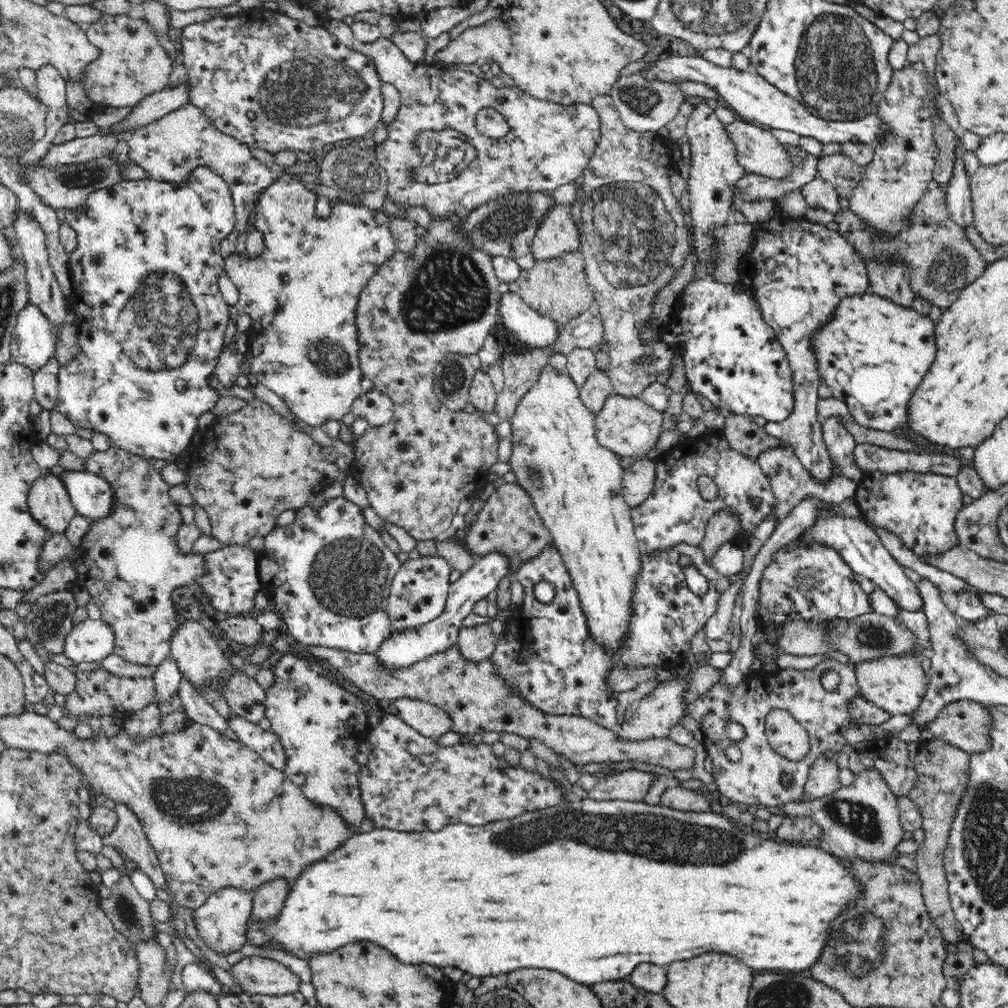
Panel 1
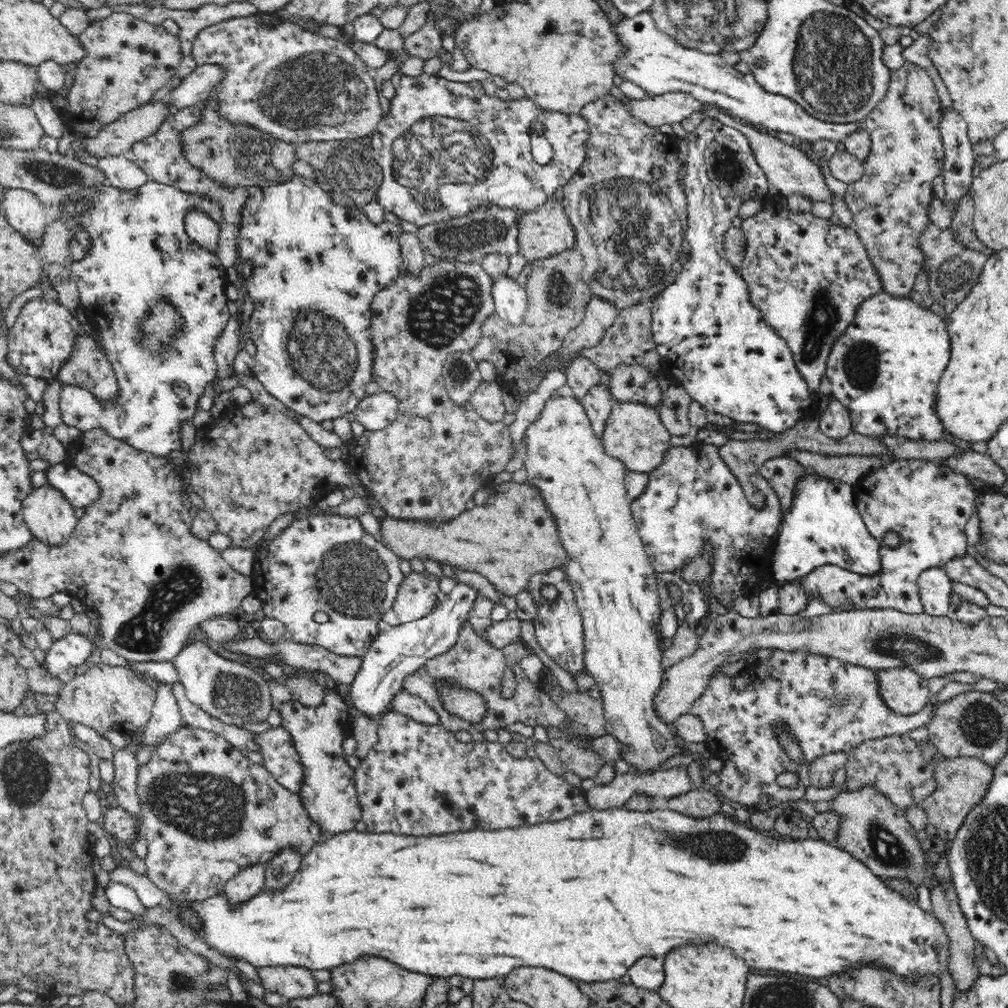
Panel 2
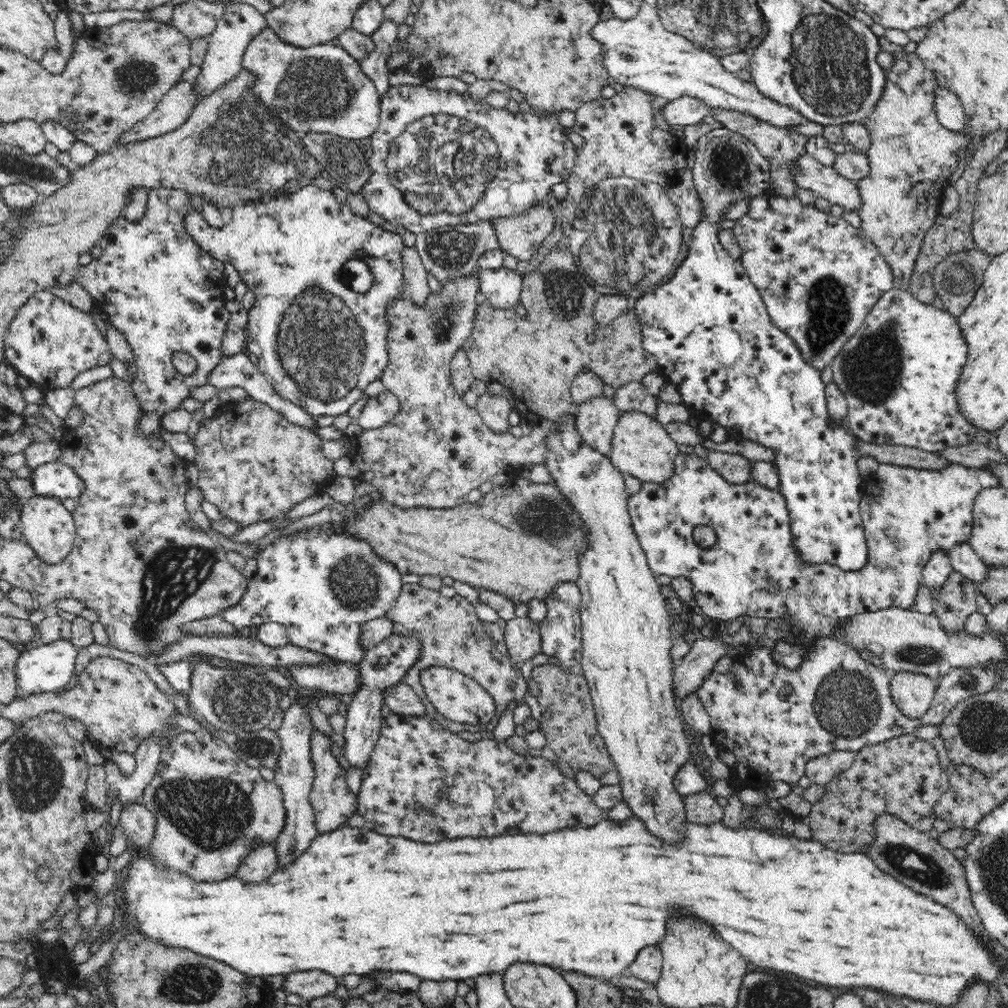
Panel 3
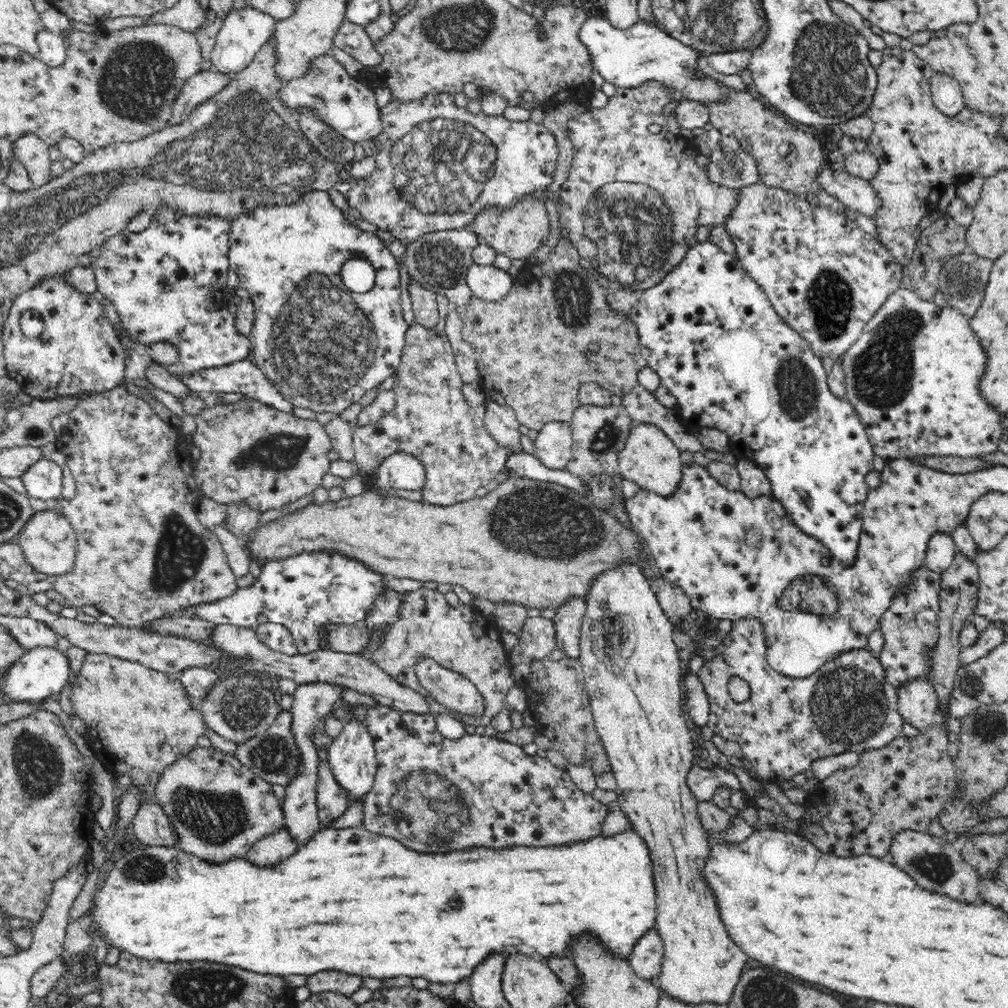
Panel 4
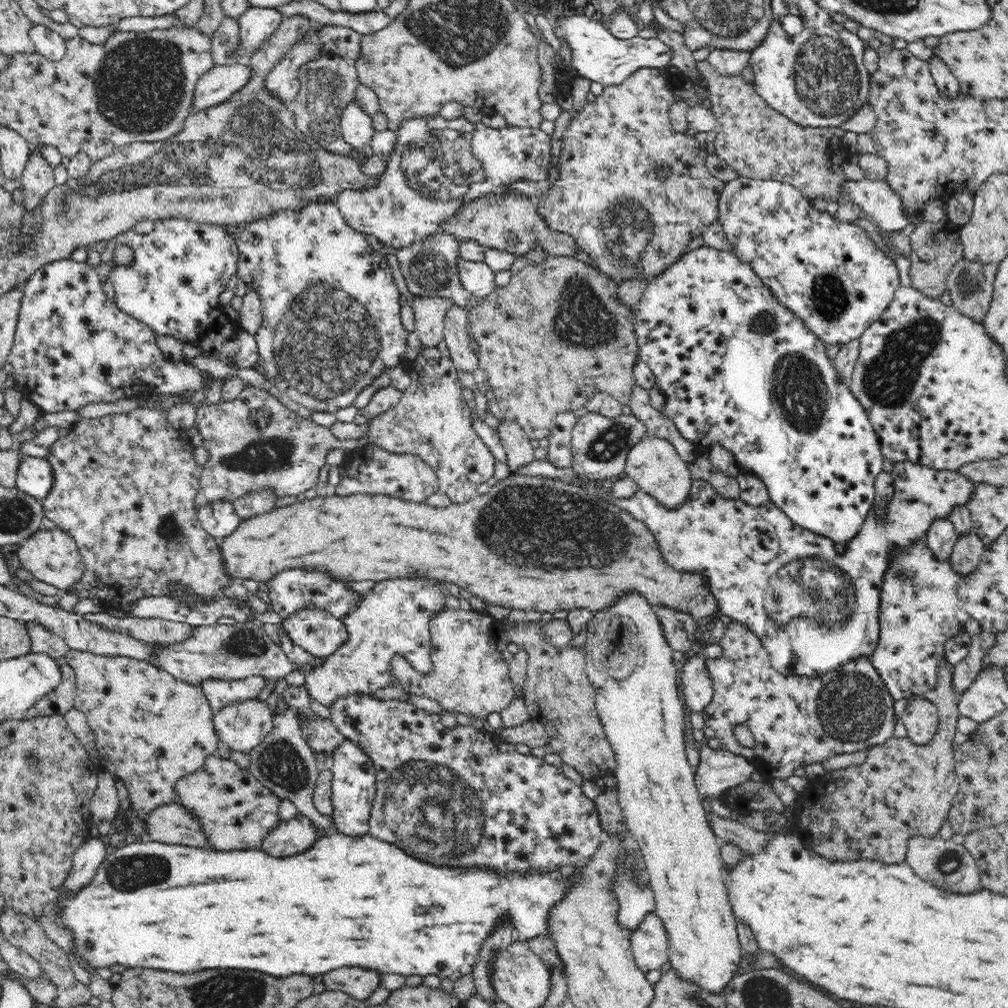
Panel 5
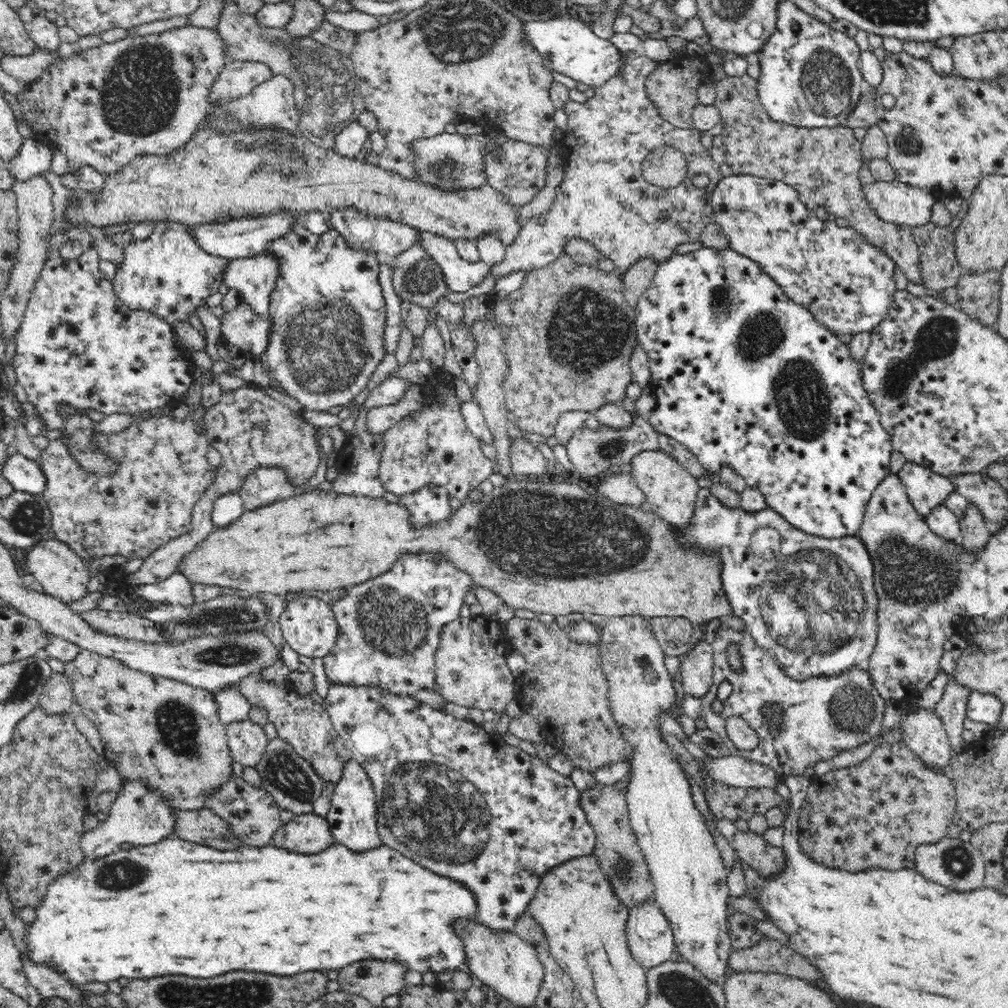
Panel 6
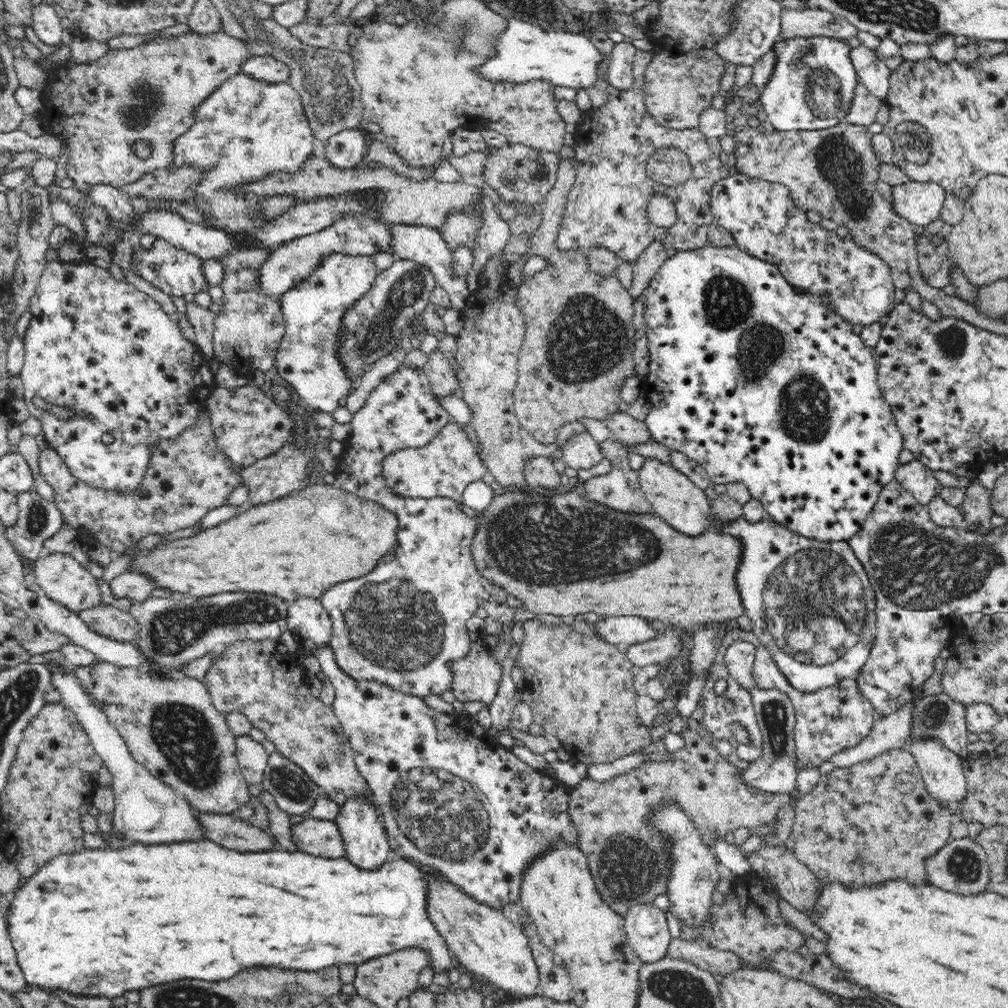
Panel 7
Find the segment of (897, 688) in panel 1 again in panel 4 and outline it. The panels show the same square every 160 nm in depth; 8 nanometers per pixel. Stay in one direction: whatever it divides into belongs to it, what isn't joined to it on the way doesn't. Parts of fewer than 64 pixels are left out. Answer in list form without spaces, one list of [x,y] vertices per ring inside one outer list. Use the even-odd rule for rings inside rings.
[[[914,680],[897,690],[901,719],[920,732],[925,732],[938,720],[938,699],[928,680]]]

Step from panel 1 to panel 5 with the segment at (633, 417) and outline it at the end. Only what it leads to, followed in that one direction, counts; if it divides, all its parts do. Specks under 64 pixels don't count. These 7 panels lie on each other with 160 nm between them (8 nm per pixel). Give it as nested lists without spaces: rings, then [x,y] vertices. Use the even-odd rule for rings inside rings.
[[[646,435],[630,450],[623,475],[630,477],[640,491],[649,494],[660,506],[670,510],[676,510],[687,501],[693,483],[688,464],[676,453],[673,444],[650,435]]]

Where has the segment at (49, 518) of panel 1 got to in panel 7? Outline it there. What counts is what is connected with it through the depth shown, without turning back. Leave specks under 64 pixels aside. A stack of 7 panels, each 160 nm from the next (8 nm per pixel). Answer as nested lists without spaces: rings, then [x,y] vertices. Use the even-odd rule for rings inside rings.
[[[44,554],[34,561],[34,576],[40,585],[41,593],[58,602],[73,613],[100,605],[100,586],[97,578],[90,574],[76,559],[69,554]]]

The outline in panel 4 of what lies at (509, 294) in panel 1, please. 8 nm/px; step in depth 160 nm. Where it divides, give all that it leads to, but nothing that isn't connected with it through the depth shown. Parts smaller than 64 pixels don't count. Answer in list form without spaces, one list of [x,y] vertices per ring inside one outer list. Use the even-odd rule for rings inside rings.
[[[473,262],[467,270],[467,283],[473,296],[485,301],[499,302],[510,292],[514,279],[493,264],[479,265]]]

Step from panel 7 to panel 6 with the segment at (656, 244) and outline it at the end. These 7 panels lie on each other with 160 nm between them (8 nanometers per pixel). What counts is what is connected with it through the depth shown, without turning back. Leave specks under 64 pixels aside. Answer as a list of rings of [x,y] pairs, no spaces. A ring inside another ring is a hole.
[[[644,256],[619,275],[623,284],[622,296],[632,308],[635,307],[644,291],[650,286],[658,265],[658,260],[654,260],[651,256]]]

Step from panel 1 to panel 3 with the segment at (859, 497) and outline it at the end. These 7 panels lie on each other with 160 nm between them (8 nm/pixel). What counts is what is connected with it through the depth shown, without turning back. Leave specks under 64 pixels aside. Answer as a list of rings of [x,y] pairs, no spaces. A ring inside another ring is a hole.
[[[679,454],[675,458],[675,471],[668,481],[656,484],[654,482],[644,483],[638,492],[629,495],[628,512],[630,513],[630,521],[632,521],[633,529],[640,541],[641,547],[645,552],[647,563],[650,565],[652,572],[659,576],[663,574],[671,579],[684,577],[692,583],[693,597],[696,604],[701,608],[702,612],[710,619],[715,618],[728,624],[738,616],[763,617],[764,619],[778,619],[786,623],[788,634],[778,640],[773,649],[772,659],[783,668],[794,671],[800,670],[802,664],[806,662],[808,654],[812,654],[812,648],[816,646],[815,642],[822,637],[832,637],[833,639],[843,640],[843,626],[849,621],[850,617],[876,612],[879,610],[889,609],[892,607],[908,609],[908,606],[914,604],[914,596],[918,592],[920,582],[923,580],[923,568],[926,562],[930,560],[933,552],[936,550],[945,550],[948,552],[952,546],[958,542],[969,540],[973,526],[973,504],[977,494],[984,489],[992,487],[1000,487],[1001,482],[997,474],[993,473],[991,467],[968,468],[958,464],[950,464],[942,470],[917,469],[909,466],[900,466],[894,464],[880,463],[878,468],[865,477],[865,481],[861,486],[861,513],[864,525],[864,536],[866,537],[866,546],[868,547],[868,558],[866,564],[860,570],[842,570],[839,566],[834,566],[829,562],[806,562],[799,557],[797,546],[795,545],[795,537],[791,531],[791,520],[789,510],[787,509],[784,497],[778,488],[772,490],[750,480],[744,484],[734,484],[726,481],[717,470],[712,469],[707,459],[698,457],[696,454]],[[696,526],[710,526],[713,528],[717,536],[716,543],[711,547],[700,547],[692,537]]]

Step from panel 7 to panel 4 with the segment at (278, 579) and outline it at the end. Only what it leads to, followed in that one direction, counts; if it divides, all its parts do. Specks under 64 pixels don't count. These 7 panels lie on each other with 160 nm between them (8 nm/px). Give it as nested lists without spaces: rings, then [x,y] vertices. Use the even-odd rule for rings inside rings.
[[[508,476],[485,496],[450,506],[419,503],[372,490],[364,490],[358,496],[344,496],[338,501],[317,503],[309,499],[292,507],[280,518],[262,522],[241,540],[250,560],[257,562],[260,568],[268,561],[303,552],[338,551],[379,575],[458,585],[472,595],[494,603],[514,603],[528,609],[557,609],[574,597],[586,600],[598,575],[622,565],[640,567],[650,584],[663,580],[652,563],[643,538],[633,526],[624,525],[614,513],[598,508],[590,496],[576,490],[553,482],[516,476]]]

